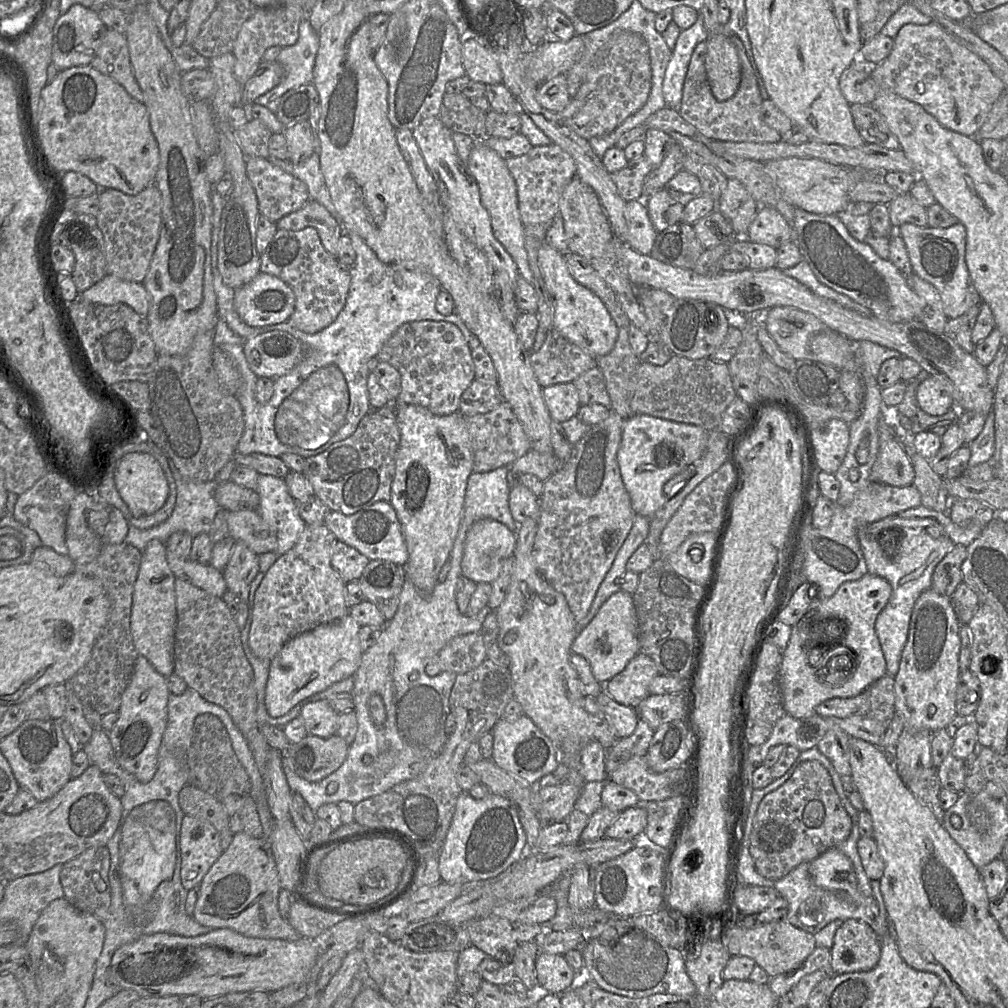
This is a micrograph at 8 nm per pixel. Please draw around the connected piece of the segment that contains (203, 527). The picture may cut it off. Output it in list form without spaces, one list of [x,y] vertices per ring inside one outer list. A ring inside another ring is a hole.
[[[168,459],[173,478],[176,483],[176,503],[170,517],[158,526],[150,529],[141,530],[129,525],[129,530],[125,538],[125,543],[136,547],[141,553],[145,550],[147,544],[151,540],[160,540],[166,542],[167,539],[175,532],[187,532],[191,536],[196,537],[201,533],[208,533],[214,522],[217,513],[221,510],[220,506],[214,498],[214,492],[217,481],[195,483],[185,479],[177,470],[173,462]]]

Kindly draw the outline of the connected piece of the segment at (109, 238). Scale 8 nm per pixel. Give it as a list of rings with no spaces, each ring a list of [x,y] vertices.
[[[155,183],[147,186],[137,195],[127,195],[116,189],[99,189],[99,212],[96,219],[104,238],[107,275],[142,283],[159,240],[161,193]]]

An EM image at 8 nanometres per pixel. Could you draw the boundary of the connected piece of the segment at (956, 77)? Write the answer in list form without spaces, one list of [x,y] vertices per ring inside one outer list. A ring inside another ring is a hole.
[[[936,23],[906,24],[897,33],[894,46],[881,63],[872,65],[870,76],[877,87],[897,94],[922,106],[944,127],[957,133],[975,137],[986,120],[992,106],[1005,91],[1004,83],[976,54],[959,44]]]

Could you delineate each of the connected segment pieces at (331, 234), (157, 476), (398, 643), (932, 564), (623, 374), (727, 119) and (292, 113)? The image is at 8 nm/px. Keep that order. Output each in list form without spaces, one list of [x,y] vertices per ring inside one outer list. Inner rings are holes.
[[[308,200],[300,209],[287,214],[276,222],[277,229],[298,231],[314,228],[323,247],[334,257],[337,256],[338,241],[343,235],[339,222],[320,203]]]
[[[132,452],[124,455],[116,466],[114,480],[120,497],[135,517],[155,514],[163,507],[169,494],[168,483],[159,462],[148,453]]]
[[[502,466],[485,473],[472,473],[467,481],[464,508],[460,528],[455,539],[449,558],[450,571],[445,581],[437,584],[431,594],[424,596],[415,587],[411,580],[405,580],[399,596],[399,605],[395,616],[382,627],[382,632],[372,646],[367,647],[362,655],[361,663],[355,674],[354,712],[357,717],[358,730],[355,740],[350,744],[345,762],[335,772],[319,782],[310,782],[300,777],[291,765],[283,769],[292,792],[299,793],[307,802],[311,810],[316,813],[324,804],[347,801],[353,805],[382,794],[395,785],[415,778],[424,771],[430,760],[444,747],[447,741],[445,721],[451,715],[449,698],[457,674],[454,672],[441,672],[429,676],[425,668],[430,659],[435,656],[452,638],[470,633],[479,633],[482,628],[482,616],[468,616],[462,614],[456,602],[455,592],[459,579],[463,576],[461,562],[464,552],[464,543],[469,528],[480,519],[493,519],[503,523],[512,532],[517,531],[518,524],[513,519],[509,509],[510,487],[507,482],[509,467]],[[373,694],[379,694],[385,704],[387,719],[383,726],[377,726],[369,712],[369,699]],[[369,756],[372,763],[365,765],[364,757]]]
[[[866,527],[859,531],[859,543],[869,573],[884,578],[892,587],[892,594],[888,603],[877,616],[875,632],[880,642],[882,652],[886,661],[887,674],[893,678],[898,673],[903,648],[906,644],[912,611],[919,596],[931,588],[932,574],[937,564],[945,555],[954,548],[955,544],[951,539],[942,535],[939,539],[932,538],[923,528],[898,528],[901,543],[896,545],[894,554],[888,555],[880,545],[878,538],[866,533]]]
[[[575,253],[564,254],[571,276],[602,300],[618,327],[618,337],[614,348],[610,353],[596,358],[597,366],[605,377],[606,389],[611,399],[611,409],[624,420],[635,415],[650,415],[675,422],[694,424],[708,432],[718,430],[724,411],[737,397],[727,363],[715,362],[709,358],[688,359],[678,355],[673,355],[663,366],[642,361],[634,354],[630,346],[631,322],[615,292],[588,260]]]
[[[729,35],[729,38],[737,49],[741,66],[741,79],[736,93],[723,101],[713,95],[705,68],[707,42],[702,41],[695,46],[691,55],[684,80],[682,100],[677,110],[688,123],[709,139],[729,142],[779,142],[782,135],[769,127],[762,118],[764,99],[759,88],[755,67],[739,38],[735,35]]]
[[[313,83],[285,92],[279,100],[275,115],[284,127],[308,120],[310,111],[319,106],[319,94]]]

